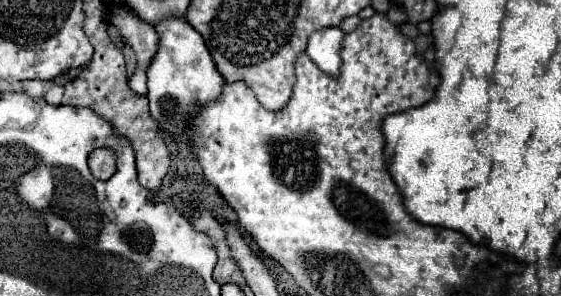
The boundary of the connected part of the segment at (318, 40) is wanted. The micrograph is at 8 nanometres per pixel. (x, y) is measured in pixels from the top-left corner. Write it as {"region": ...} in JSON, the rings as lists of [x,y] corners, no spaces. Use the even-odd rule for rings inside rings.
{"region":[[[339,27],[321,29],[309,37],[305,53],[317,63],[321,71],[337,77],[341,69],[341,57],[339,57],[341,41],[343,41],[343,31]]]}

